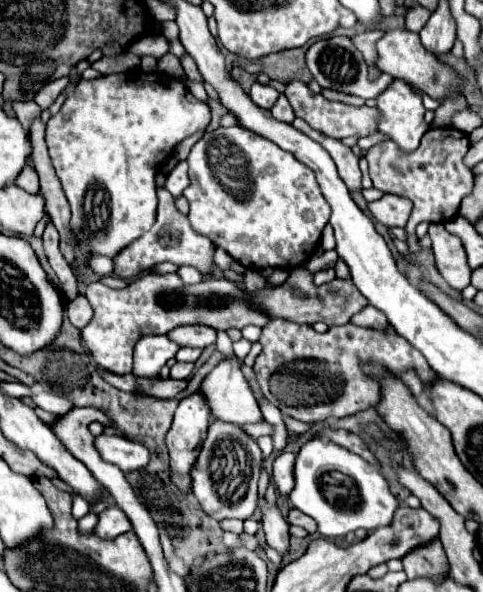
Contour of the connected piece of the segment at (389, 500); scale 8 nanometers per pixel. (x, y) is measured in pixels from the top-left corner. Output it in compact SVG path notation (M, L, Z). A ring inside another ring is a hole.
M323 438L301 446L295 462L295 488L289 494L289 500L297 510L317 522L317 532L325 538L345 536L357 528L371 532L379 526L389 526L399 508L399 500L391 494L387 480L379 472L373 472L369 462ZM331 472L341 472L349 482L323 480L323 476L329 476Z

